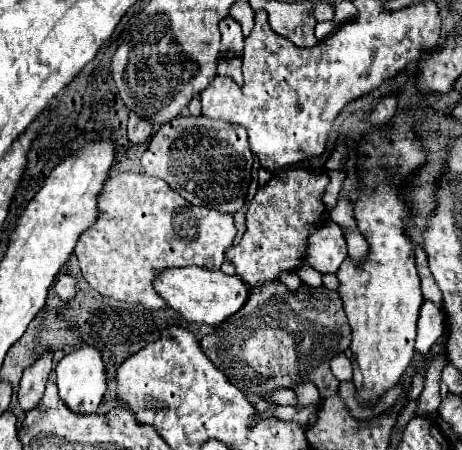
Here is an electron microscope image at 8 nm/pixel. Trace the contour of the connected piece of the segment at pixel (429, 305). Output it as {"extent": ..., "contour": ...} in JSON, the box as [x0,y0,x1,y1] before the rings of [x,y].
{"extent":[416,301,444,355],"contour":[[[424,301],[418,319],[418,335],[416,335],[416,353],[426,355],[438,337],[444,333],[444,313],[432,301]]]}

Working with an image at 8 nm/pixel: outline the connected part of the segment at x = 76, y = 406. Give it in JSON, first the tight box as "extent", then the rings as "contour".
{"extent":[56,345,106,413],"contour":[[[82,345],[80,349],[66,355],[56,365],[56,385],[60,399],[74,411],[74,413],[96,413],[104,393],[106,393],[106,367],[102,361],[102,353],[90,345]]]}

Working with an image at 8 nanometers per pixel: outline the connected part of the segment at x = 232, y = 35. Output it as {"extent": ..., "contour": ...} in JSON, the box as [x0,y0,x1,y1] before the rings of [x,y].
{"extent":[218,17,244,85],"contour":[[[226,17],[220,21],[220,33],[222,33],[222,47],[218,57],[218,75],[226,75],[236,81],[236,85],[242,83],[242,51],[244,51],[244,37],[242,27],[234,17]]]}

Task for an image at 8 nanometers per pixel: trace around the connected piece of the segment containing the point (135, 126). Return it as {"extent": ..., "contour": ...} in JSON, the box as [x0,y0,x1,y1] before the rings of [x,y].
{"extent":[128,113,154,145],"contour":[[[130,113],[130,119],[128,119],[128,139],[130,139],[130,143],[134,143],[134,145],[144,143],[146,139],[150,139],[152,131],[154,131],[154,127],[148,121]]]}

